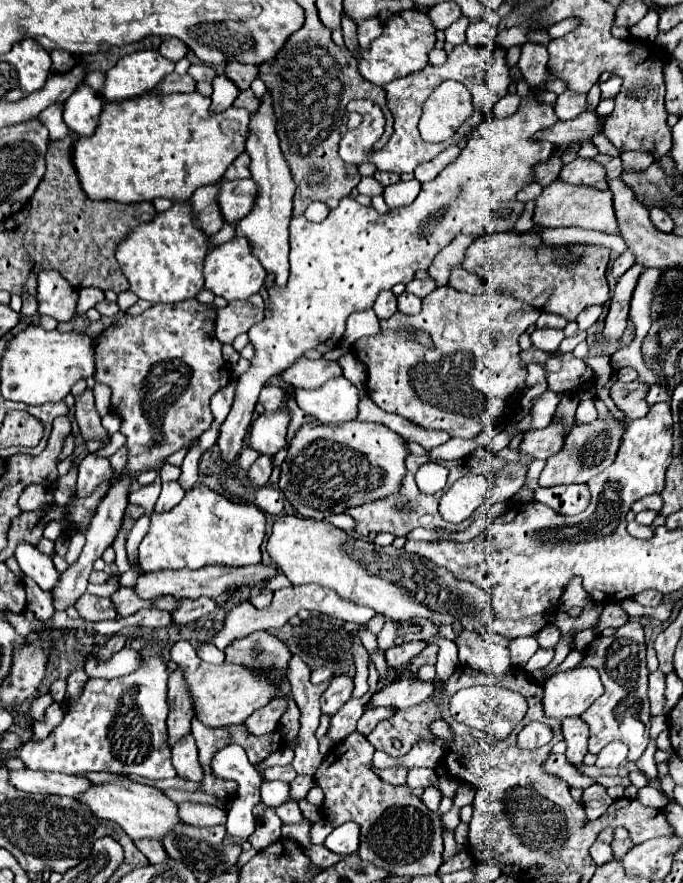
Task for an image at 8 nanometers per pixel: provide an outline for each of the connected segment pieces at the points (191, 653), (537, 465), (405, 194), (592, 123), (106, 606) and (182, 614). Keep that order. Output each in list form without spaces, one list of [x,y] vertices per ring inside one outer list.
[[[187,640],[175,642],[169,650],[169,658],[185,670],[189,692],[195,698],[193,704],[195,704],[197,718],[211,728],[227,726],[227,724],[243,724],[255,710],[267,706],[277,696],[279,690],[281,676],[275,668],[255,672],[253,668],[241,664],[229,664],[229,662],[221,666],[207,664],[197,656],[197,652]]]
[[[534,460],[529,467],[524,485],[531,489],[539,487],[538,478],[546,464],[546,460]]]
[[[399,180],[397,184],[391,184],[385,188],[383,192],[383,198],[387,202],[389,208],[399,208],[399,206],[407,206],[411,204],[417,194],[419,194],[419,188],[421,188],[421,182],[419,180],[409,180],[409,182],[403,182]]]
[[[585,112],[583,116],[577,116],[567,122],[555,122],[551,128],[537,132],[537,140],[547,140],[555,146],[563,144],[581,144],[587,140],[593,140],[595,134],[603,132],[605,120],[597,116],[597,112]]]
[[[85,592],[85,594],[77,600],[75,608],[79,610],[79,614],[81,614],[85,620],[91,622],[114,620],[118,615],[109,597],[95,596],[89,594],[89,592]]]
[[[173,598],[173,600],[179,604],[179,608],[171,612],[171,618],[175,624],[189,624],[215,610],[215,600],[211,600],[211,598],[195,598],[195,600]]]

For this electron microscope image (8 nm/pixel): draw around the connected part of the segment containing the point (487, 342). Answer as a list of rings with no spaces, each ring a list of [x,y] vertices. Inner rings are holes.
[[[451,286],[435,288],[423,298],[423,310],[419,314],[407,316],[397,312],[389,320],[381,320],[379,334],[359,338],[353,344],[357,358],[367,368],[367,394],[385,412],[405,416],[423,428],[445,430],[459,438],[475,438],[487,426],[499,422],[525,390],[527,368],[521,366],[519,336],[537,322],[539,314],[537,308],[531,308],[531,304],[515,298],[511,292],[485,292],[473,296]],[[413,332],[427,332],[433,348],[419,344],[413,338]]]

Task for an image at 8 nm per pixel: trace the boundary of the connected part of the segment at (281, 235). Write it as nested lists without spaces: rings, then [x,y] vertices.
[[[271,92],[263,96],[257,112],[251,114],[249,122],[249,136],[247,136],[247,154],[251,156],[251,178],[259,184],[259,196],[255,202],[255,208],[239,222],[235,222],[237,236],[247,236],[255,256],[261,260],[261,264],[273,274],[273,286],[285,288],[289,280],[289,220],[293,210],[293,194],[295,184],[289,174],[289,166],[281,154],[279,138],[275,134],[275,114],[271,104]]]

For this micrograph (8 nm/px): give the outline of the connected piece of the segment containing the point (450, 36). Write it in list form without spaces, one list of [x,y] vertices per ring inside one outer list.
[[[465,16],[459,18],[455,24],[451,24],[451,26],[445,30],[445,40],[451,42],[453,46],[455,46],[455,44],[463,44],[463,42],[465,42],[465,30],[467,30],[467,26],[469,26],[469,20],[467,20]]]

